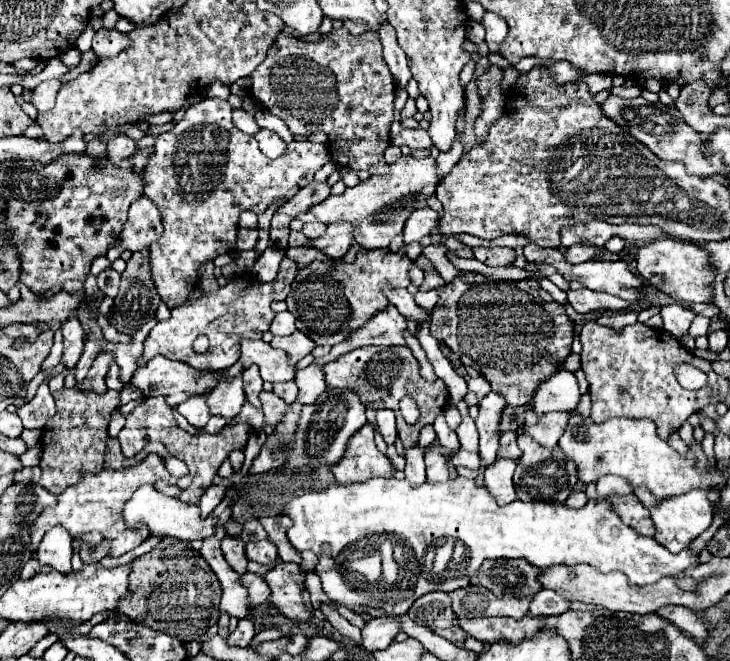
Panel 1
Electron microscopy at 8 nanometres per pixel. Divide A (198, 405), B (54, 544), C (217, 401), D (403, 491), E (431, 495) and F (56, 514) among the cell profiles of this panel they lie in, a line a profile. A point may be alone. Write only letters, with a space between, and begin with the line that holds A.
A
B
C
D E
F

